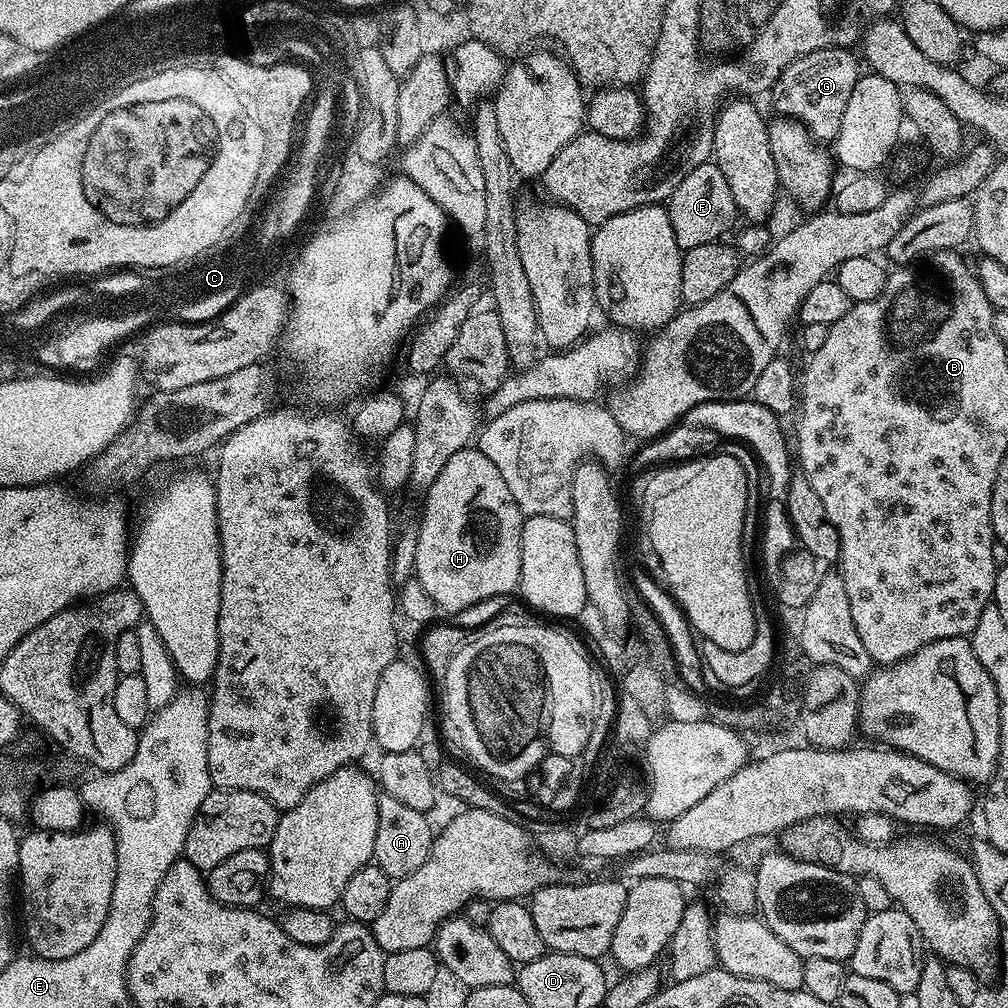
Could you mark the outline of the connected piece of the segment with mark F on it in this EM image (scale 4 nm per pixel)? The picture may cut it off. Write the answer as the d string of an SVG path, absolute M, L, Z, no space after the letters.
M713 161L696 166L679 183L674 194L666 202L668 217L674 227L675 241L681 251L694 249L695 246L715 243L726 233L734 220L738 218L734 196L727 185L725 175Z

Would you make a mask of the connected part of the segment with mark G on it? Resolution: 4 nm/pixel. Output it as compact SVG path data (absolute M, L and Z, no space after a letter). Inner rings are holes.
M823 48L814 50L814 54L799 56L781 74L770 97L776 103L781 117L797 120L804 125L817 142L835 141L842 126L846 104L850 101L850 94L854 91L856 81L862 75L862 64L855 51L846 48ZM861 68L861 69L860 69ZM828 140L828 141L824 141Z

